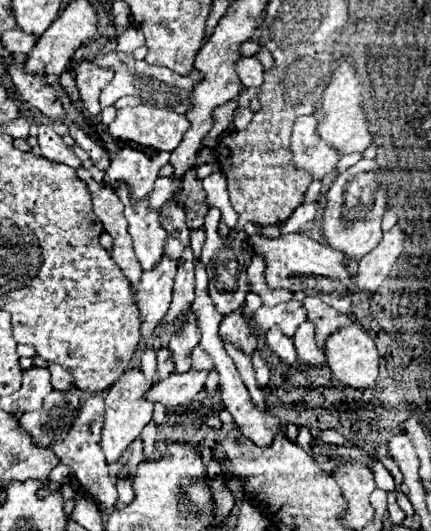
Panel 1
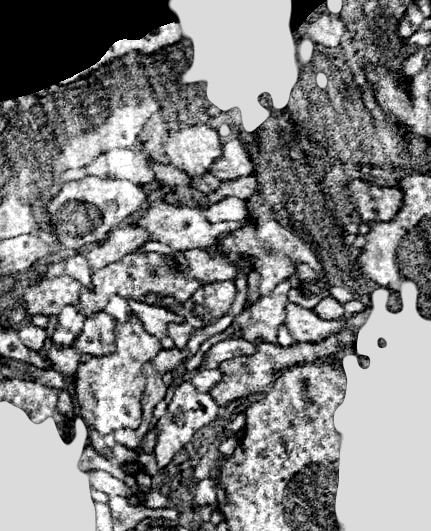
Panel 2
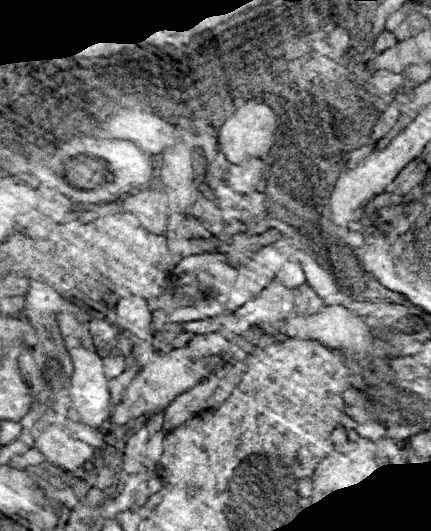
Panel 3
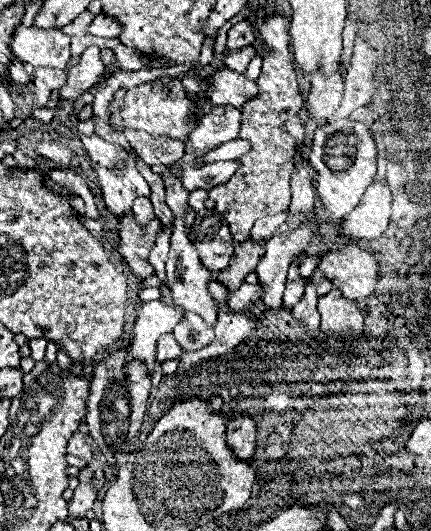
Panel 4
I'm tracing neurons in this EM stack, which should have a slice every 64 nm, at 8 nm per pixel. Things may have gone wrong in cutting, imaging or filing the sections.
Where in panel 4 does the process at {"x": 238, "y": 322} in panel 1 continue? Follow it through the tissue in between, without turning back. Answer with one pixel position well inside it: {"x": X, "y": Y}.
{"x": 246, "y": 257}

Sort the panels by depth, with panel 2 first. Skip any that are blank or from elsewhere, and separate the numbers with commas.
2, 4, 3, 1

